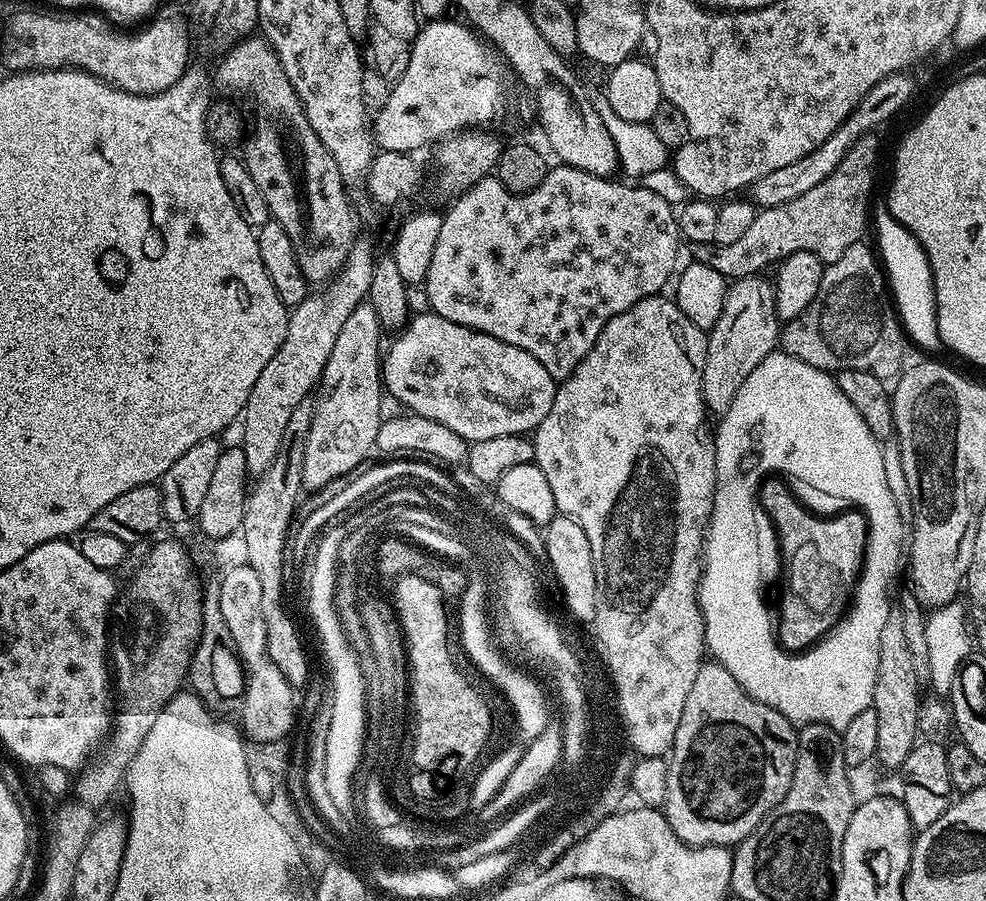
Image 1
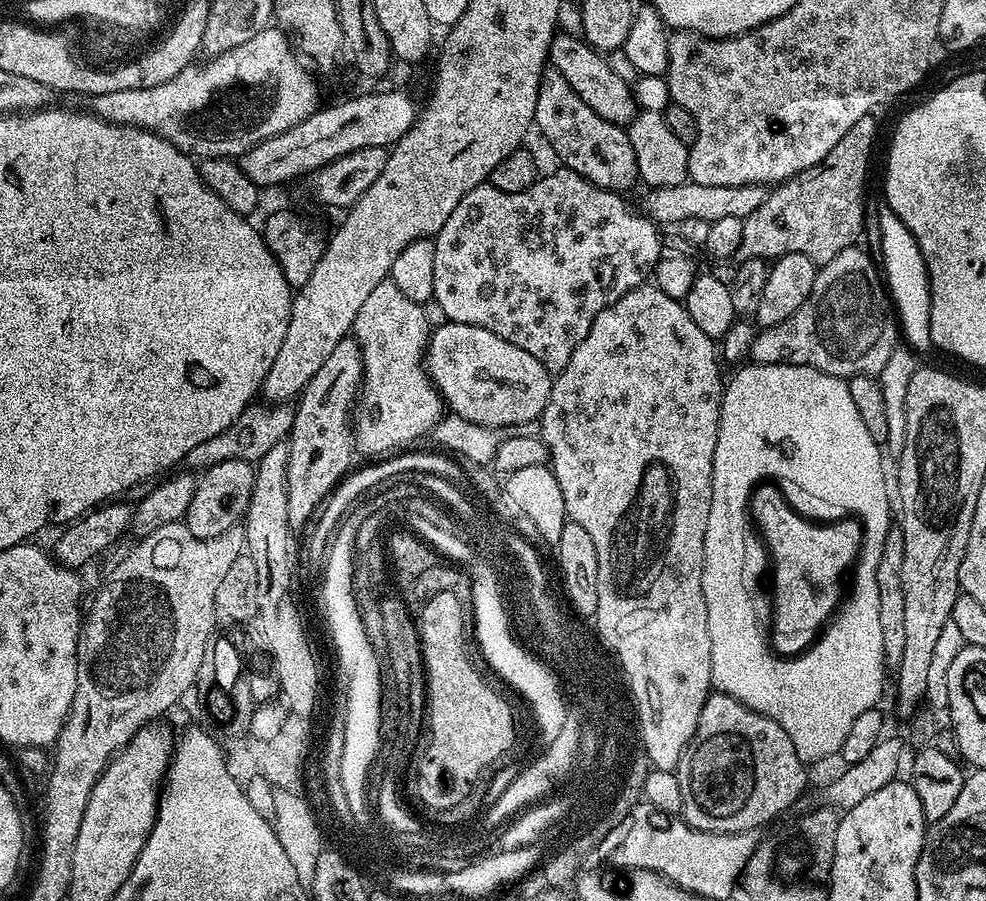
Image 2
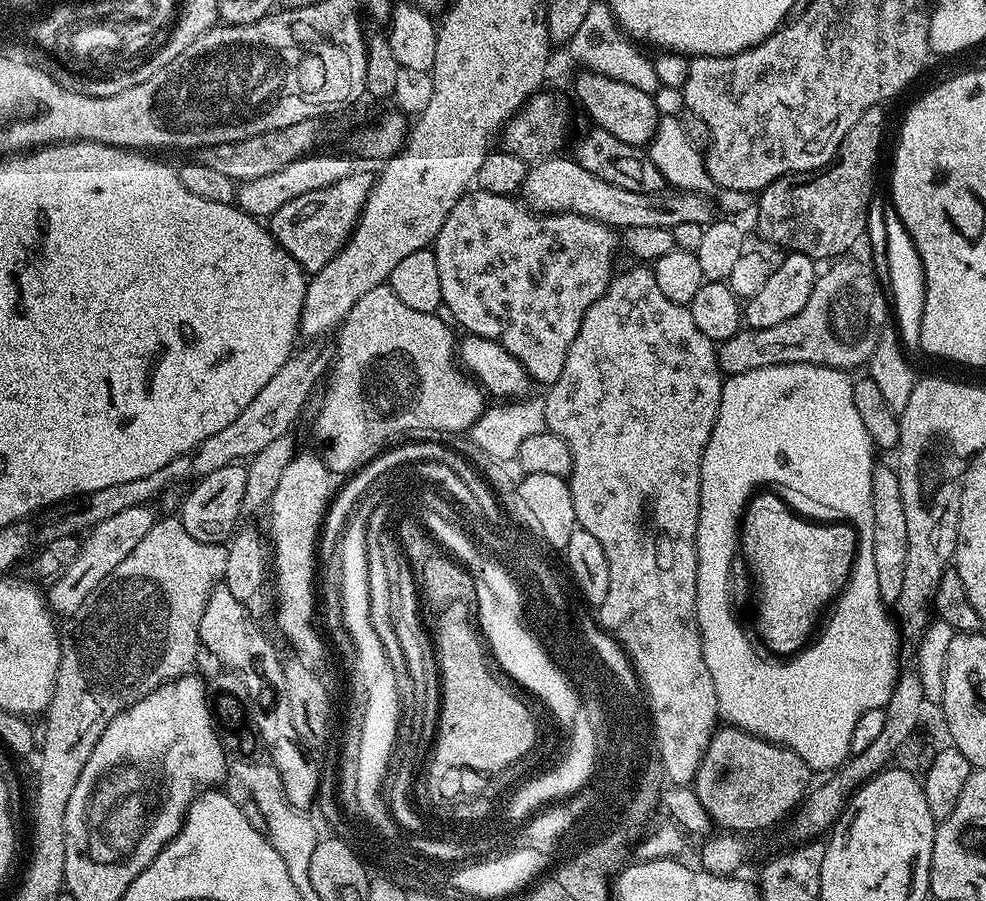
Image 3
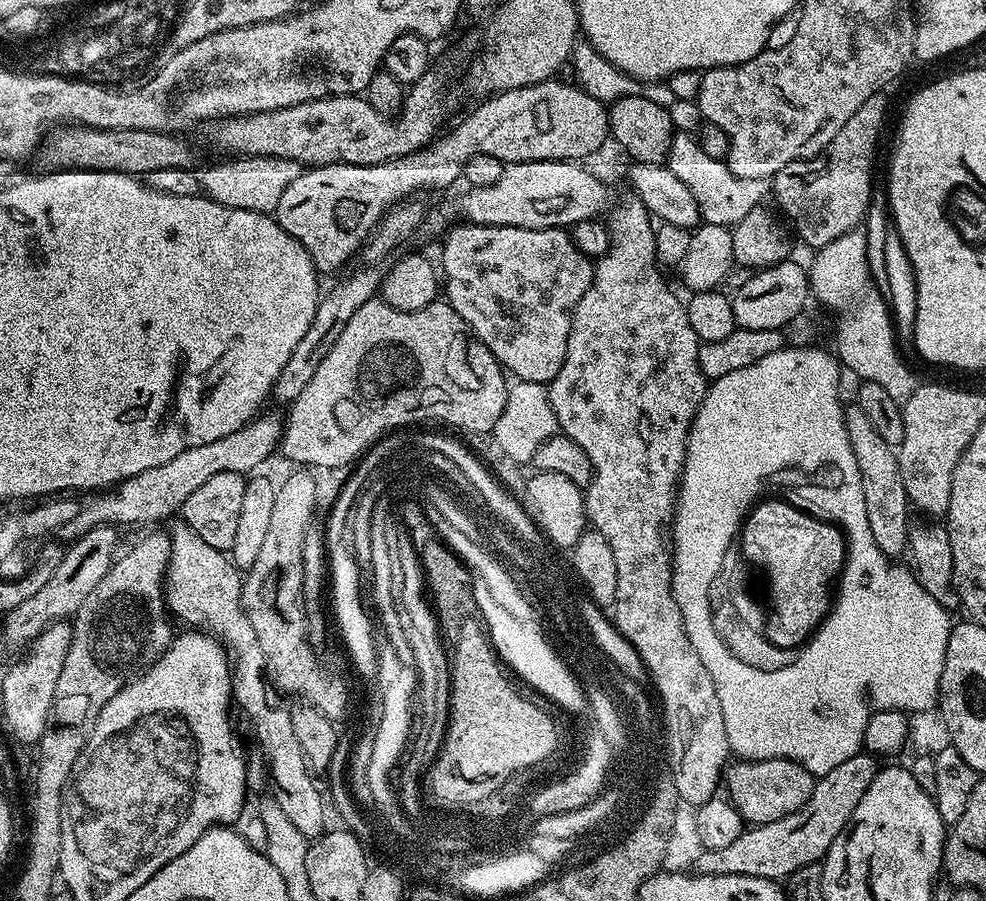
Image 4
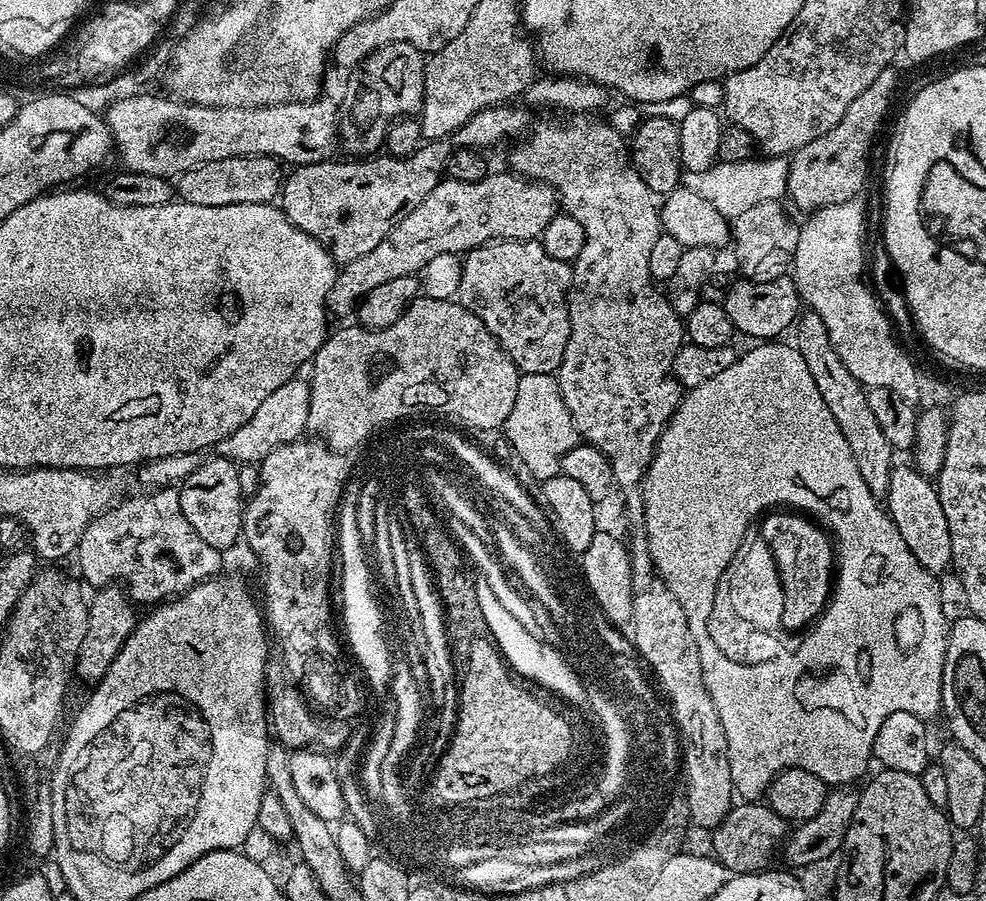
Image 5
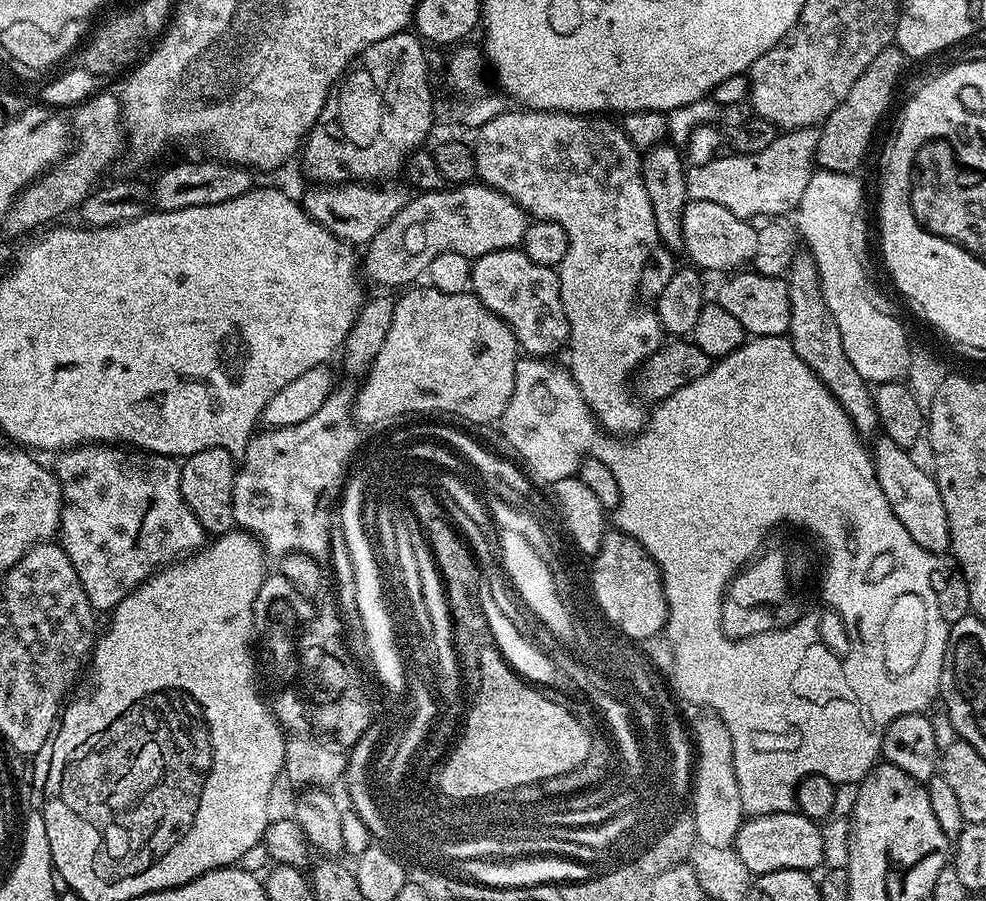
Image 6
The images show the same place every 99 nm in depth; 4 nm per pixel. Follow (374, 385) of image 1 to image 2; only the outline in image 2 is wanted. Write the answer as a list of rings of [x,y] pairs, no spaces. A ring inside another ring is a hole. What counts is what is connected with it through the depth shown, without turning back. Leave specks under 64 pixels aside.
[[[345,338],[334,346],[334,351],[322,362],[318,374],[310,378],[310,382],[304,387],[295,401],[294,422],[292,431],[288,433],[286,441],[290,450],[290,462],[286,470],[286,514],[290,520],[290,526],[294,530],[311,521],[317,515],[318,509],[328,500],[334,489],[348,476],[353,467],[354,457],[354,409],[358,403],[360,386],[364,382],[364,367],[362,366],[362,350],[355,338]]]

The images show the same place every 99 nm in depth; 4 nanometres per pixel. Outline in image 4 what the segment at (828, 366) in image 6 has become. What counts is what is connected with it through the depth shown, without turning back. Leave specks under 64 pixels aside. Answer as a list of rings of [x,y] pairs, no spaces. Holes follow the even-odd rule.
[[[859,406],[845,407],[844,425],[846,438],[850,438],[850,450],[854,450],[854,458],[858,462],[858,474],[862,474],[862,498],[866,502],[870,534],[874,534],[874,542],[878,542],[878,550],[882,550],[882,554],[890,558],[903,557],[908,550],[910,505],[906,486],[902,486],[897,449],[886,446],[885,440],[874,430],[874,425],[866,419],[866,414],[862,414]]]

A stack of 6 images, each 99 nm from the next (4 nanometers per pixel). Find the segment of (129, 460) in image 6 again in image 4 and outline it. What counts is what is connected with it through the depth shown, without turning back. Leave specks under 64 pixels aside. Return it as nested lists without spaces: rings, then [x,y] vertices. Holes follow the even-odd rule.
[[[173,523],[173,528],[170,529],[168,570],[164,578],[165,601],[171,615],[177,621],[185,620],[189,629],[216,637],[230,653],[231,659],[238,660],[233,665],[233,701],[248,718],[252,714],[252,704],[256,704],[256,700],[268,697],[270,690],[264,682],[266,665],[262,646],[259,645],[258,638],[254,638],[250,618],[246,618],[240,601],[241,569],[237,568],[225,553],[209,546],[207,542],[202,542],[202,538],[194,534],[189,524],[176,523]]]

